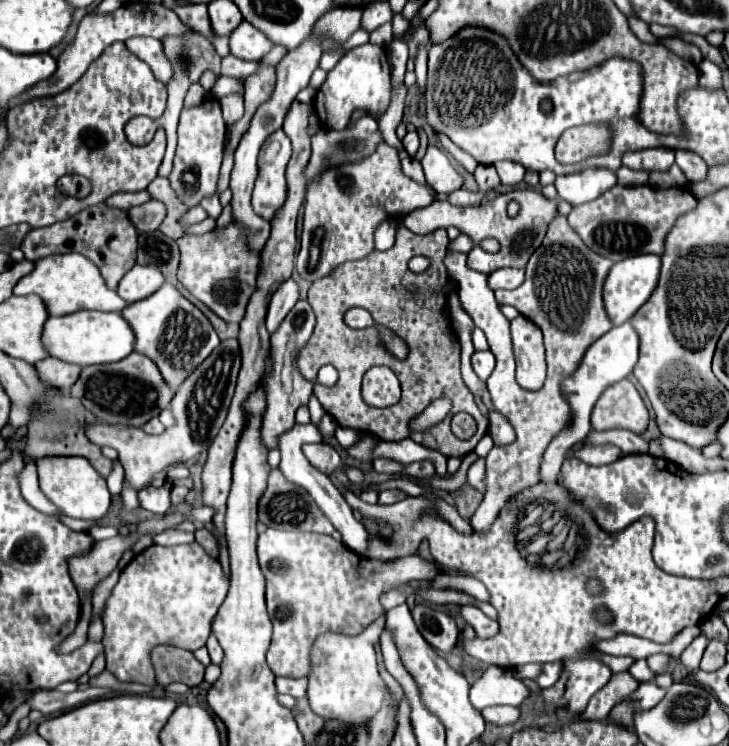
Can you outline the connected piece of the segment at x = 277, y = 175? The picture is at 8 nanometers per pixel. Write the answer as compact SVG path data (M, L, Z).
M276 130L268 136L260 150L258 158L258 180L252 192L252 208L258 216L272 220L274 212L284 204L286 200L286 164L290 160L292 148L290 138L284 134L284 130Z

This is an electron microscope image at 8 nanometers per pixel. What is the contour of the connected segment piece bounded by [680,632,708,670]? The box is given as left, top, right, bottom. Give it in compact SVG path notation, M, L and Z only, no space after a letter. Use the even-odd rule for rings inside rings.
M700 632L700 638L694 638L694 642L688 646L688 650L682 652L680 662L682 662L686 668L690 668L690 670L698 670L698 664L700 664L700 660L702 660L702 654L704 654L706 646L708 646L708 638L706 638L704 632Z

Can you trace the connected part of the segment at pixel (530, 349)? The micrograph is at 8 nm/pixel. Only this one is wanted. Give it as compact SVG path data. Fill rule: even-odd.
M528 318L512 320L510 332L516 360L516 382L526 390L540 390L546 380L542 332Z

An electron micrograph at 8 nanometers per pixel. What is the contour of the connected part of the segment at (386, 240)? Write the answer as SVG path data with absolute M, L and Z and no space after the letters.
M394 220L380 222L374 230L374 244L376 250L388 250L394 246L394 234L396 234L396 224Z

